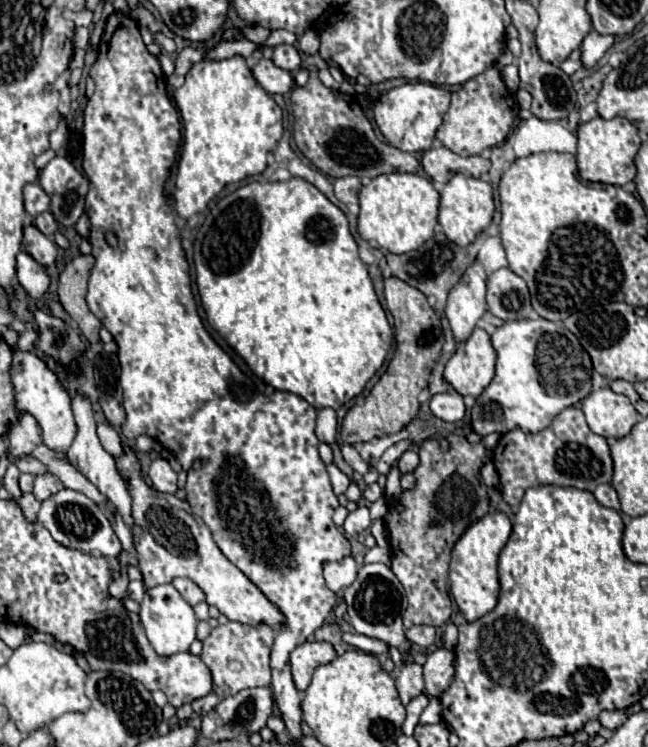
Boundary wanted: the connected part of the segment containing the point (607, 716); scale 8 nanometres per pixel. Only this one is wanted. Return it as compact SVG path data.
M603 711L599 715L599 721L603 727L615 731L617 727L621 727L627 721L627 711Z

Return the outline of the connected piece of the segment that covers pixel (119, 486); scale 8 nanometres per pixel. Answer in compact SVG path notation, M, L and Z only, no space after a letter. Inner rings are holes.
M75 395L71 399L71 409L75 415L75 423L77 423L77 437L73 441L73 445L67 451L67 457L71 461L71 465L75 465L91 483L95 483L99 487L99 491L103 495L107 495L107 499L113 503L113 507L119 511L119 515L123 517L123 521L127 523L127 527L133 527L133 519L131 519L131 497L127 493L125 481L121 479L121 475L115 469L115 461L113 457L101 447L99 437L95 433L95 419L93 419L93 409L89 399L85 395Z

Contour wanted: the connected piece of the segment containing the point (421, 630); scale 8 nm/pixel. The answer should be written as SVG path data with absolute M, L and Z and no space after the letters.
M419 625L419 627L411 627L405 631L407 637L415 643L415 645L421 645L421 647L433 647L433 643L437 641L437 629L435 627L429 627L429 625Z

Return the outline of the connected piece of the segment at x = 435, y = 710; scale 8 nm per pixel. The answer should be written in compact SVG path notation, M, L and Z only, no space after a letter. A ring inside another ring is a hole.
M433 697L427 705L427 709L421 713L421 725L439 723L439 721L441 721L441 701L437 697Z

